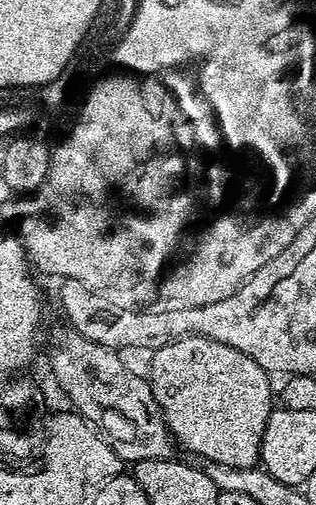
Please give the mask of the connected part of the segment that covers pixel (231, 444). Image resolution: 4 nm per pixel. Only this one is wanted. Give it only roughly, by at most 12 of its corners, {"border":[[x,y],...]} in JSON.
{"border":[[204,336],[152,349],[172,439],[257,468],[270,373]]}

